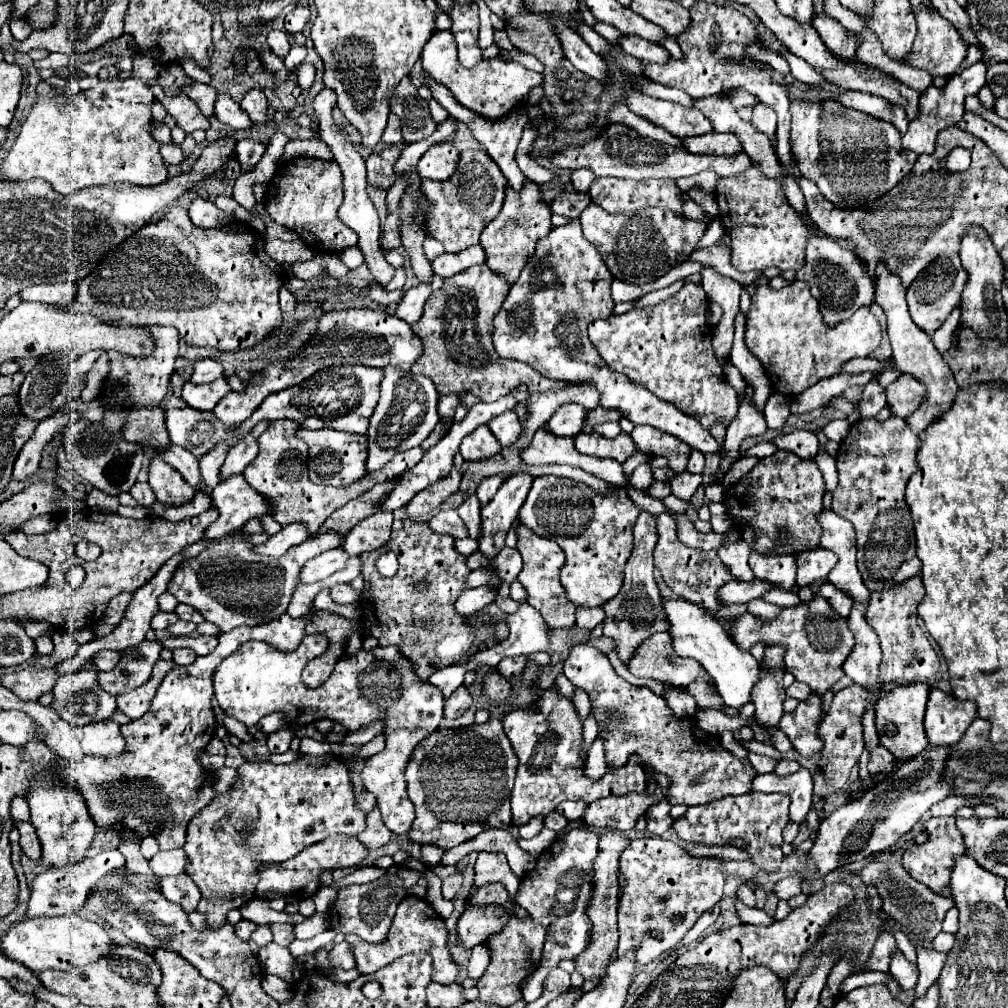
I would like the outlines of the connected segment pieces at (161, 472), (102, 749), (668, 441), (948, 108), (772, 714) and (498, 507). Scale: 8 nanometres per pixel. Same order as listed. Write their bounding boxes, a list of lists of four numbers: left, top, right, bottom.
[[148,460,194,506],[72,720,124,758],[630,426,692,474],[902,62,986,154],[752,646,786,728],[456,470,534,576]]

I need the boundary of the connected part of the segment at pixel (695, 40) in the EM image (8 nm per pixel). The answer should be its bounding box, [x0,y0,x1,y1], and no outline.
[642,2,800,178]

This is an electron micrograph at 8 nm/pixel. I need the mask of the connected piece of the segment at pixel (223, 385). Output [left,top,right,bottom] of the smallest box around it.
[182,378,230,410]

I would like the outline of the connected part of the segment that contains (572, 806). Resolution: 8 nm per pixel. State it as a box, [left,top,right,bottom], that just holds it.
[556,801,587,821]

